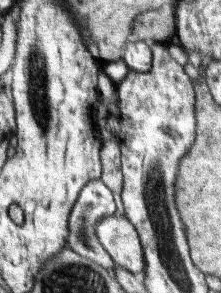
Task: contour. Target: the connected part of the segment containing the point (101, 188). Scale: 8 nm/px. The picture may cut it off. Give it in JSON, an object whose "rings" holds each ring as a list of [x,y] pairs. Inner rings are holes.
{"rings":[[[92,180],[87,182],[70,212],[71,243],[67,243],[67,247],[71,247],[73,251],[79,251],[79,255],[83,255],[87,259],[95,259],[95,263],[111,274],[116,269],[116,264],[99,242],[97,225],[102,219],[115,215],[116,211],[117,207],[112,192],[103,184],[103,181]]]}

